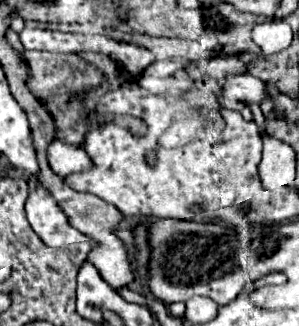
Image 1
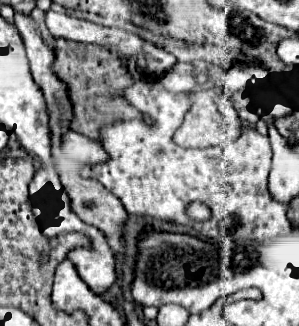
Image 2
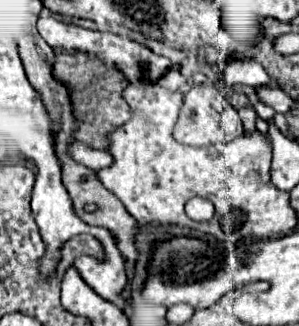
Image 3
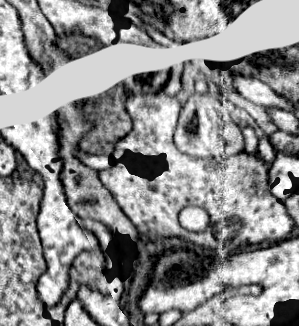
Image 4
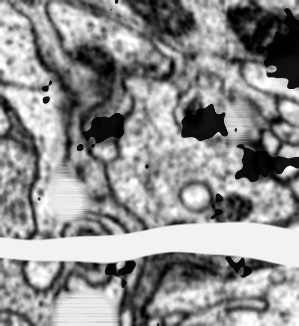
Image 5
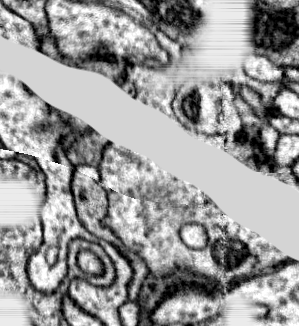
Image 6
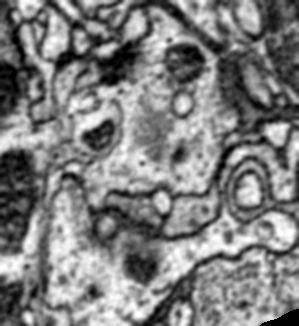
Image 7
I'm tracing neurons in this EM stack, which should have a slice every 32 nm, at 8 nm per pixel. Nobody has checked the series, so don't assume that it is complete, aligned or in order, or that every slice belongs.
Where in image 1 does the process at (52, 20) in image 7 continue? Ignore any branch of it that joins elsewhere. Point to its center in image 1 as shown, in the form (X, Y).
(244, 88)

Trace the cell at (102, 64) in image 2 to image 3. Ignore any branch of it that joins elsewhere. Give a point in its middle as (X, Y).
(96, 90)

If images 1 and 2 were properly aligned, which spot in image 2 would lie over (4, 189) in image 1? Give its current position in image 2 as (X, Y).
(11, 168)

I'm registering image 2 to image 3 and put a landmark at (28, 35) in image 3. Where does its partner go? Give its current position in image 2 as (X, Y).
(35, 28)

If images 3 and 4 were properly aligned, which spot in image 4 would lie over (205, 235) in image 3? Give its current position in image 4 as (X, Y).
(199, 242)

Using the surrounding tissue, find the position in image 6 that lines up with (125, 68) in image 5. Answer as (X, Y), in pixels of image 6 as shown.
(127, 55)

